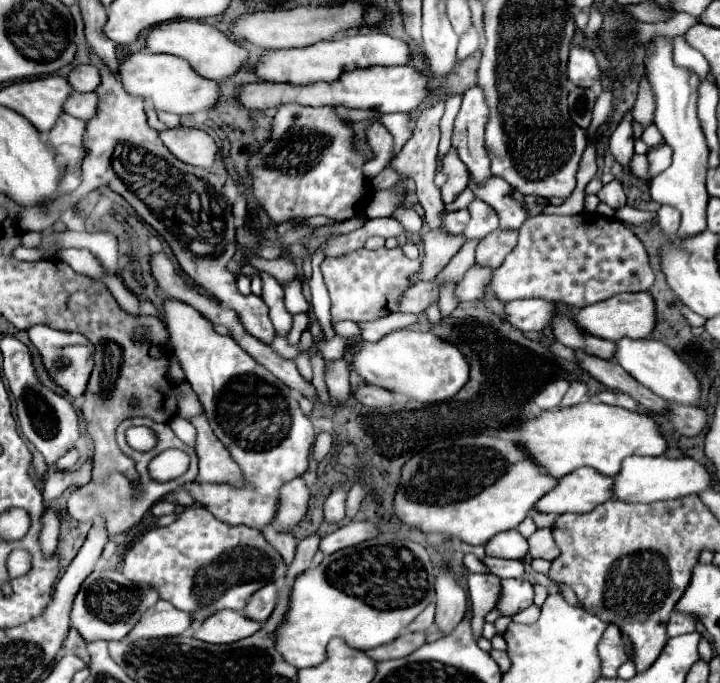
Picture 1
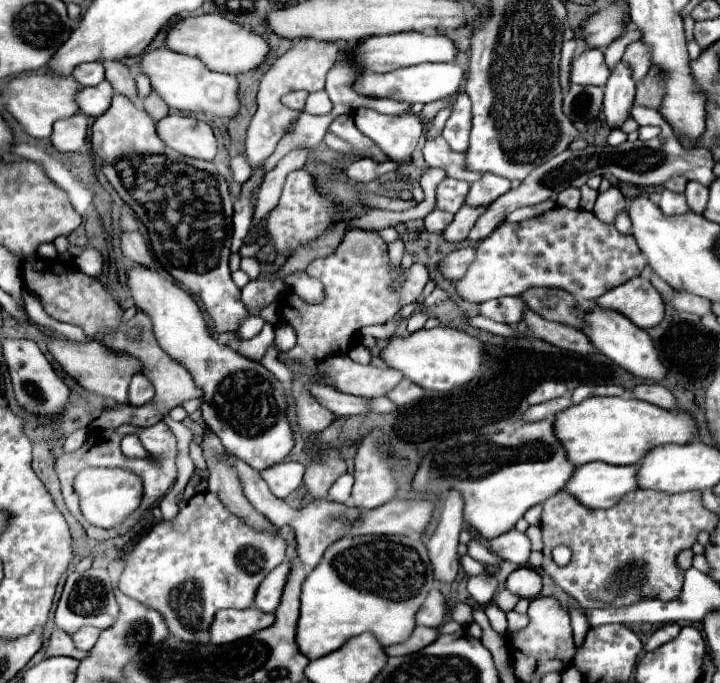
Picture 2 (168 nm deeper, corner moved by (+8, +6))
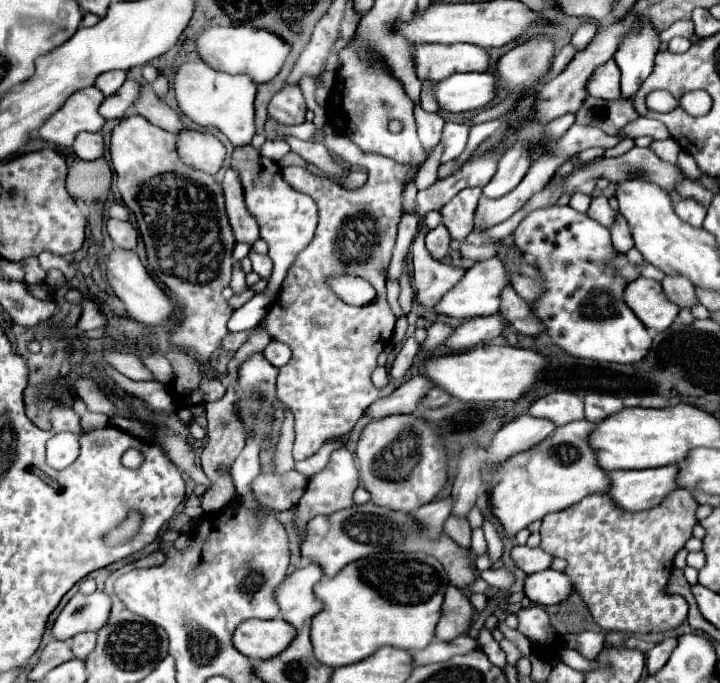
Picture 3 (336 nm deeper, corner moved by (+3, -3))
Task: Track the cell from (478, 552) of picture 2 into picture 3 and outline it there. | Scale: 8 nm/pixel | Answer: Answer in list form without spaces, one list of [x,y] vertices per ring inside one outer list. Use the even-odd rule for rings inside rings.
[[[475,529],[475,531],[473,531],[471,547],[473,547],[473,553],[475,553],[477,557],[481,557],[481,555],[487,553],[487,541],[485,541],[485,537],[483,537],[483,529]]]

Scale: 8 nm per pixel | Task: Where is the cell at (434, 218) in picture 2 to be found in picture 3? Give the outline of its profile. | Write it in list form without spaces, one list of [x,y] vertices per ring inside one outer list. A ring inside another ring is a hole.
[[[443,223],[437,225],[433,231],[429,231],[427,239],[425,239],[429,253],[433,253],[435,259],[441,259],[449,253],[449,243],[451,243],[451,237],[449,237],[449,231],[445,229]]]

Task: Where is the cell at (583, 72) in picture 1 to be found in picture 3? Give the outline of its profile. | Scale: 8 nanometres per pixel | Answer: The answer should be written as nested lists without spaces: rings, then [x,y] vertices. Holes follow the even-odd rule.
[[[613,59],[593,71],[587,81],[587,93],[601,99],[619,99],[619,69]]]

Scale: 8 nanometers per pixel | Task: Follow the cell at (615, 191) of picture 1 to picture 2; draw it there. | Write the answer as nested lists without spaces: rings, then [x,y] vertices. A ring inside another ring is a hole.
[[[612,186],[608,192],[602,192],[598,194],[598,200],[596,200],[596,206],[594,206],[594,214],[604,220],[606,224],[614,224],[616,216],[626,210],[626,200],[622,196],[622,192]]]

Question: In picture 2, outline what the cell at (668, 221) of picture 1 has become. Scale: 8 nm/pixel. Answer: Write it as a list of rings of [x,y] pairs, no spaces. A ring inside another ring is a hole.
[[[664,190],[664,192],[660,194],[658,206],[660,206],[660,210],[662,210],[664,214],[668,214],[668,216],[686,214],[686,212],[690,210],[684,194],[676,194],[676,192],[670,192],[670,190]]]

